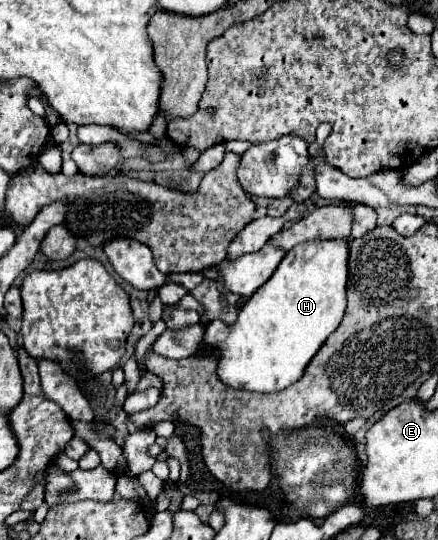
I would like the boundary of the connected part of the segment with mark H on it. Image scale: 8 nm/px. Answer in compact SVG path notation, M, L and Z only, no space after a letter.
M307 241L287 251L279 269L273 277L257 289L257 293L239 309L237 321L229 325L229 335L223 341L215 333L205 333L203 341L213 349L219 349L217 357L217 377L233 387L255 393L275 393L283 391L299 377L303 377L305 367L313 359L313 355L321 349L327 337L337 329L343 319L347 305L347 257L349 247L347 241Z

